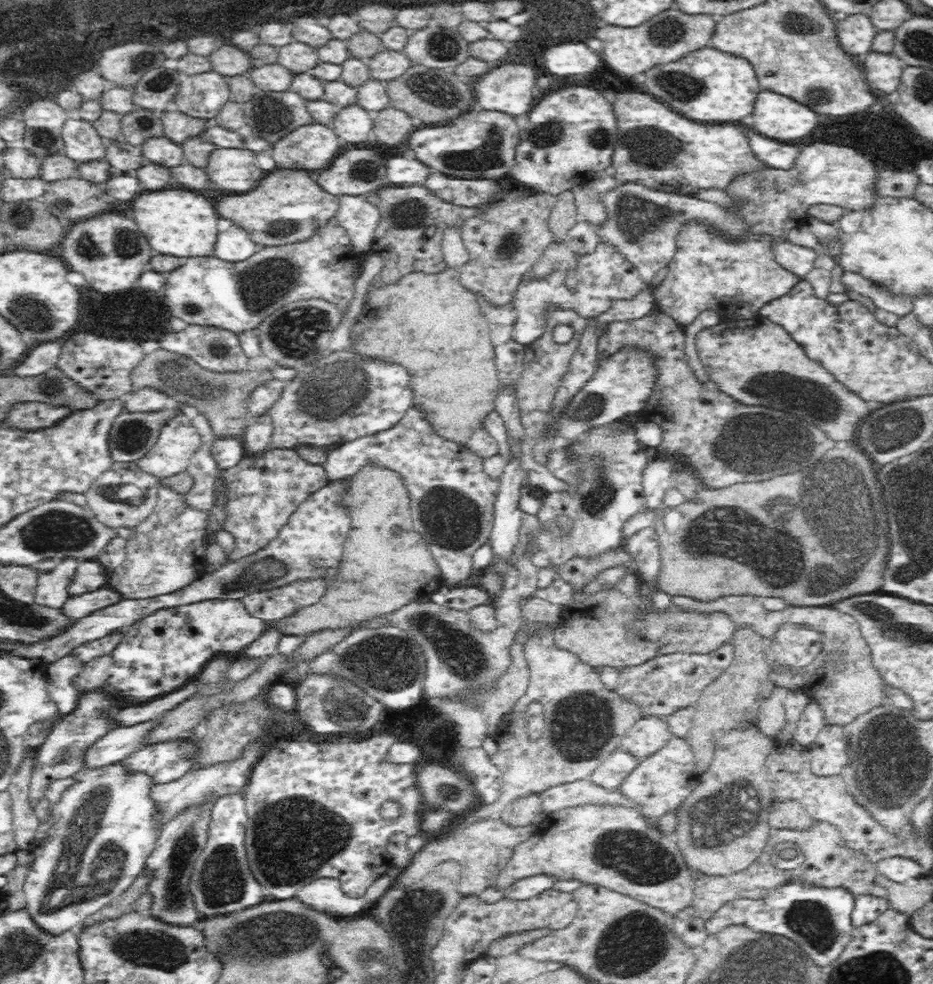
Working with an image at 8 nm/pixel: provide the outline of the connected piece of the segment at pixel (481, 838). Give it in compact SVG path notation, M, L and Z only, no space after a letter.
M482 819L481 821L469 824L463 831L450 831L446 841L434 840L428 842L420 852L414 854L410 864L403 868L392 888L399 889L410 886L424 878L426 874L446 859L454 859L461 866L461 881L458 889L464 896L479 895L491 884L495 883L503 868L507 865L508 859L512 856L513 850L528 840L535 829L531 825L525 827L508 827L500 819Z

